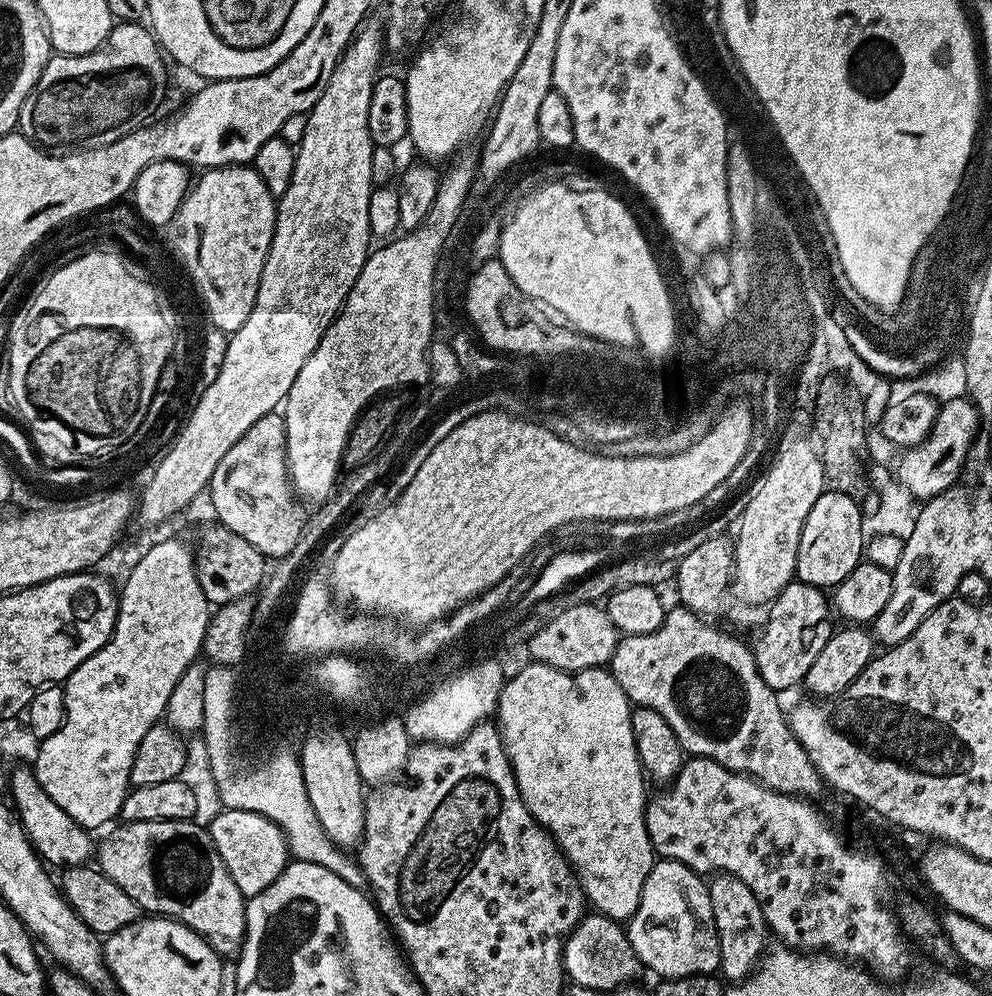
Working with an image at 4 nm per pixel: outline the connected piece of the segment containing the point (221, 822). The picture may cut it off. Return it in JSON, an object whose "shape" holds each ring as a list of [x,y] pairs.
{"shape":[[[224,808],[207,826],[207,830],[218,854],[222,854],[222,862],[226,862],[230,870],[230,878],[234,878],[234,886],[238,886],[246,898],[262,894],[262,890],[274,883],[278,874],[282,874],[284,867],[290,863],[283,830],[261,813]]]}

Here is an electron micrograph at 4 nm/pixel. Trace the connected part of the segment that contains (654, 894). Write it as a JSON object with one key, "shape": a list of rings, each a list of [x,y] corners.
{"shape":[[[660,858],[653,863],[650,874],[642,886],[642,898],[638,902],[638,910],[634,910],[634,914],[627,920],[626,931],[628,933],[630,946],[634,946],[634,954],[640,959],[641,965],[643,965],[647,971],[649,968],[650,971],[657,972],[657,977],[677,978],[684,976],[709,975],[715,973],[717,969],[719,969],[720,943],[718,942],[718,934],[716,933],[716,927],[714,926],[714,910],[710,910],[710,894],[708,893],[707,883],[702,879],[701,873],[690,870],[682,862]]]}

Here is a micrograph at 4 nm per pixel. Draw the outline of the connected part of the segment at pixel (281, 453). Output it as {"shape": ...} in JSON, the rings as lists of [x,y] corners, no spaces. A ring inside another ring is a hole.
{"shape":[[[279,411],[258,418],[258,422],[226,450],[226,458],[218,462],[218,470],[214,470],[206,496],[212,499],[215,519],[234,530],[234,534],[242,534],[242,538],[264,557],[279,558],[294,550],[306,516],[300,513],[301,505],[294,495],[292,481],[288,479],[284,418]]]}

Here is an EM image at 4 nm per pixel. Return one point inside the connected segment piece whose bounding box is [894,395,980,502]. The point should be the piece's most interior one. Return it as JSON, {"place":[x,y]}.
{"place":[927,469]}

